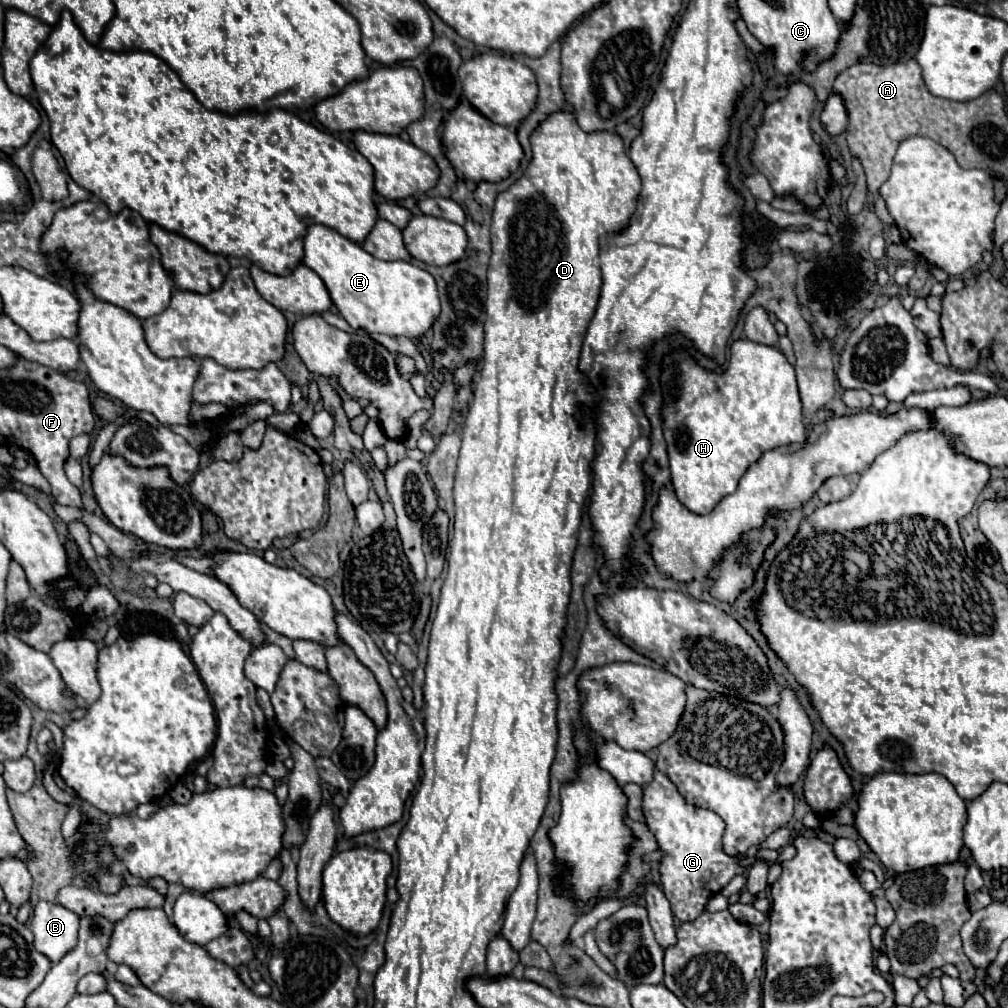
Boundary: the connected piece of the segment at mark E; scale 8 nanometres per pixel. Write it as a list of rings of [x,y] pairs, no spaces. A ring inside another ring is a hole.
[[[325,225],[309,227],[305,235],[303,263],[323,279],[341,317],[353,329],[419,339],[433,327],[441,313],[435,279],[425,269],[407,261],[375,259],[361,245]]]

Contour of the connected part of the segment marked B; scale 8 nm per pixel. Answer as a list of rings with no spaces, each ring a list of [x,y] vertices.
[[[39,901],[33,919],[29,921],[29,929],[35,935],[35,949],[55,963],[75,947],[79,917],[63,905]]]

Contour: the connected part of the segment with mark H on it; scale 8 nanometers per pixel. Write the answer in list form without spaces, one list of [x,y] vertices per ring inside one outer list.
[[[739,339],[731,345],[731,361],[727,371],[713,375],[699,367],[685,351],[675,351],[663,359],[663,433],[669,453],[671,484],[677,499],[697,515],[707,515],[715,509],[721,497],[733,493],[745,471],[765,453],[781,445],[805,443],[807,429],[801,413],[801,399],[795,381],[795,369],[787,357],[767,345]]]

